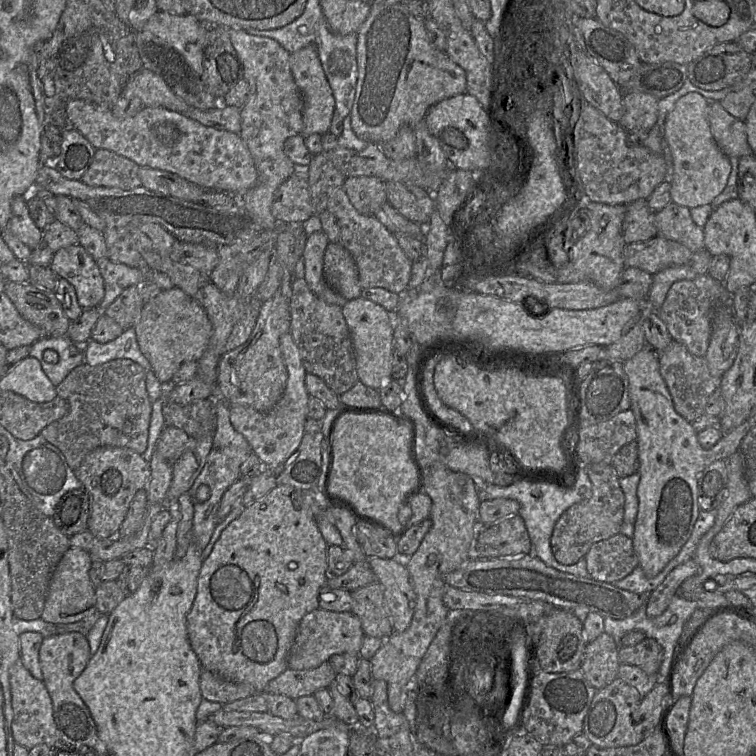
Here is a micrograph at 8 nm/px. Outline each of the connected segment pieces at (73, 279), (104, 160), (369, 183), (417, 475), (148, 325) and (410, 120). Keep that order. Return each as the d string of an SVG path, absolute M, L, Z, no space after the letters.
M69 245L54 252L49 267L74 287L82 310L96 307L103 299L104 280L96 261L81 245Z
M96 149L81 181L93 187L133 190L141 186L139 168L138 164L124 156L107 149Z
M349 177L342 188L362 215L374 216L381 206L388 202L385 182L376 177Z
M342 410L333 432L333 465L329 493L358 513L371 516L386 524L391 530L401 532L408 523L409 497L421 484L421 473L413 465L408 454L412 432L413 423L409 419Z
M174 287L161 290L143 305L134 329L139 349L151 364L151 370L161 383L168 383L183 363L197 362L202 357L213 327L201 304Z
M400 2L392 5L370 3L367 19L357 31L356 94L350 113L354 133L368 143L391 139L398 130L408 125L414 128L434 104L466 92L466 74L446 52L438 50L429 40L425 20L414 17Z

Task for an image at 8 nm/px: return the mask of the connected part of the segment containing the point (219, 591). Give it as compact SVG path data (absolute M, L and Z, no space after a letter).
M279 485L263 498L246 506L241 515L233 520L221 533L209 556L202 562L197 580L196 595L186 616L188 639L192 650L197 655L202 669L206 669L234 683L251 684L257 693L266 691L267 684L284 672L290 649L293 645L298 625L309 612L319 608L319 592L326 585L328 544L317 525L317 516L327 506L319 498L318 492L304 492L290 485Z

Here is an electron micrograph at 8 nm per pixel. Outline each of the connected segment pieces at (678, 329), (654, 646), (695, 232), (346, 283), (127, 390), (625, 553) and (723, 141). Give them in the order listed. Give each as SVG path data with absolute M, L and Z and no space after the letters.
M708 273L696 276L693 279L676 281L669 289L666 299L657 313L665 323L671 338L698 357L704 357L712 330L712 312L718 298L728 299L731 303L731 295L728 293L724 282L718 281Z
M645 638L636 645L620 647L618 650L620 664L638 667L648 675L657 674L662 658L662 647L652 638Z
M669 203L655 213L655 224L659 236L676 241L691 251L705 249L704 230L694 223L687 207Z
M329 243L323 260L323 276L327 284L348 301L360 297L357 265L351 254L338 243Z
M114 359L97 366L81 364L55 387L57 396L68 402L68 413L42 429L40 436L62 452L73 471L81 465L88 453L102 446L128 448L140 455L143 454L147 447L152 412L152 402L148 397L145 378L144 368L130 359Z
M621 533L594 543L585 555L589 576L606 583L615 583L638 566L632 538Z
M720 101L708 102L710 131L720 150L727 157L740 158L753 155L747 140L745 122L727 112Z

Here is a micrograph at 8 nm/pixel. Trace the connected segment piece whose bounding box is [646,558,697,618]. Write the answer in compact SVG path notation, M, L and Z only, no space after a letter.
M693 558L676 566L666 578L649 593L646 604L646 614L649 618L660 616L668 607L670 600L676 594L680 585L689 577L695 575L697 565Z

